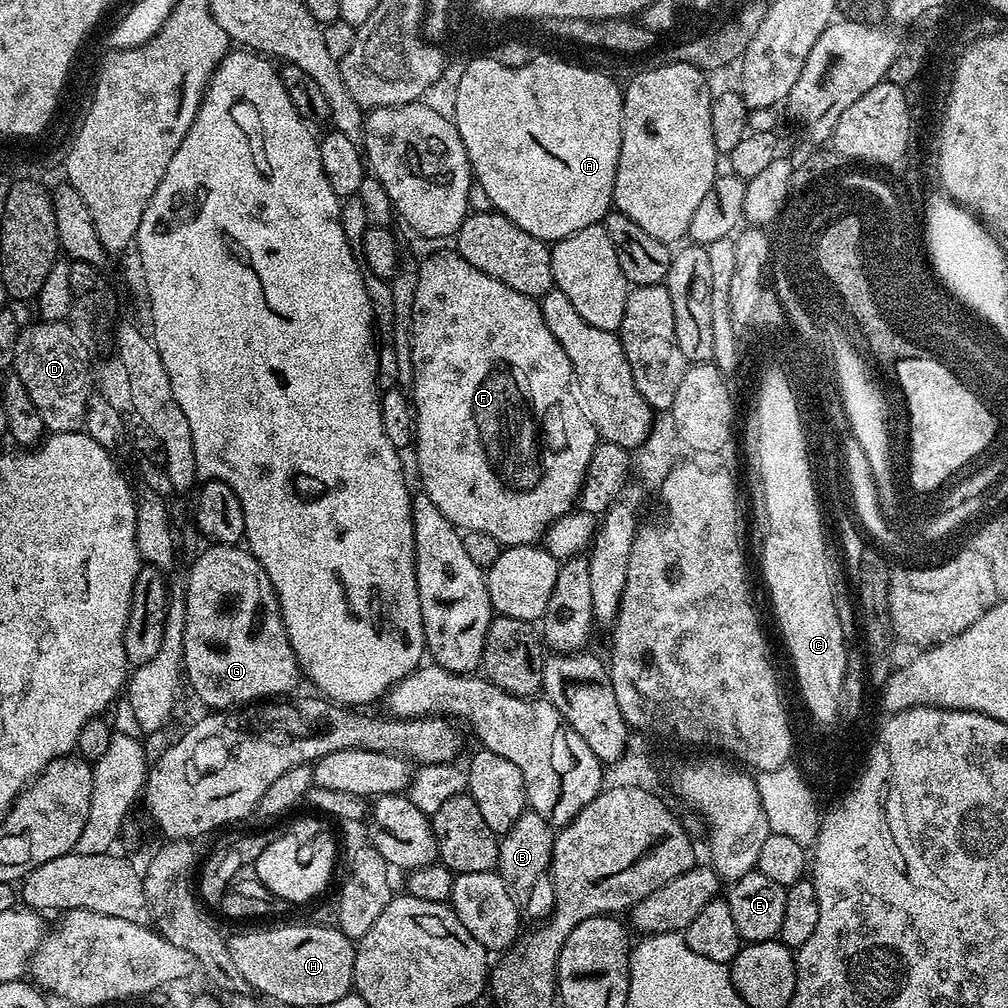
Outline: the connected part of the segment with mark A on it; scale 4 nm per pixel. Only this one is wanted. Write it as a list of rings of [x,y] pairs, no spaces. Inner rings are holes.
[[[553,54],[549,60],[539,60],[532,68],[520,68],[520,72],[508,72],[508,68],[500,68],[500,64],[488,64],[488,60],[480,60],[480,64],[472,64],[464,75],[464,84],[459,84],[456,119],[454,121],[458,134],[466,146],[468,161],[472,164],[472,175],[475,183],[486,194],[490,194],[493,209],[500,212],[510,222],[514,222],[526,234],[534,234],[534,238],[545,242],[555,242],[582,230],[591,224],[599,224],[613,207],[612,191],[614,178],[618,170],[618,158],[622,150],[622,126],[624,125],[624,94],[621,85],[616,85],[604,72],[596,68],[583,68],[580,64],[571,64],[568,60],[560,60]]]

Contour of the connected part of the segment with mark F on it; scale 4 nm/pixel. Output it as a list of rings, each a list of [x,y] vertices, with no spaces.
[[[454,250],[436,252],[433,256],[426,257],[420,264],[420,277],[416,280],[416,293],[412,296],[412,388],[410,387],[410,399],[416,413],[414,453],[416,452],[416,468],[420,471],[420,484],[424,487],[421,488],[423,495],[428,496],[430,502],[434,502],[434,506],[438,506],[438,510],[442,510],[442,514],[446,514],[449,522],[456,525],[457,528],[464,532],[490,534],[490,538],[497,540],[501,546],[536,544],[543,537],[544,533],[548,531],[548,525],[553,524],[559,516],[564,516],[566,513],[573,511],[574,505],[579,501],[580,491],[584,485],[586,472],[590,466],[590,458],[596,449],[598,437],[596,428],[586,418],[584,411],[580,409],[580,402],[574,391],[570,358],[566,358],[566,350],[562,350],[562,346],[558,346],[558,338],[554,338],[554,334],[550,334],[550,326],[546,326],[546,318],[542,318],[542,310],[539,303],[533,297],[526,294],[518,294],[518,290],[510,290],[510,286],[498,282],[492,276],[482,274],[474,266],[470,266],[470,262],[466,262],[466,258],[462,258]]]

